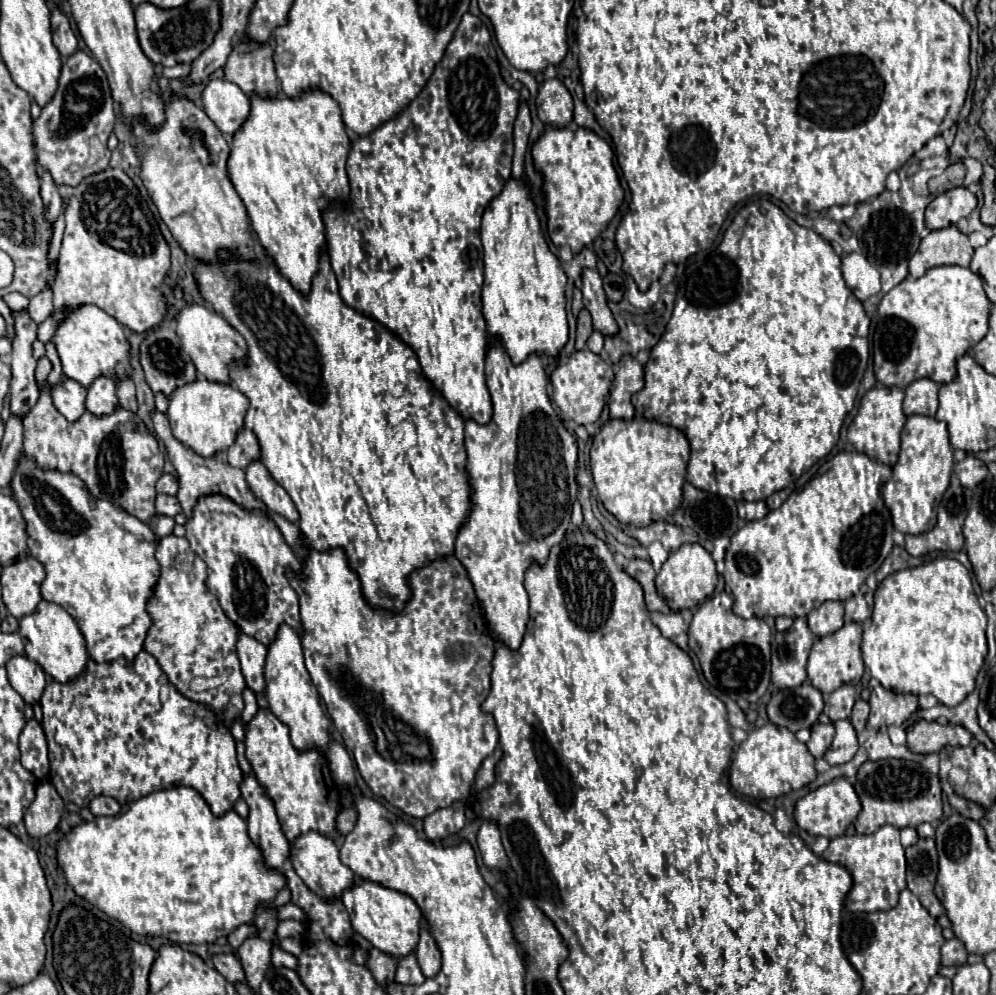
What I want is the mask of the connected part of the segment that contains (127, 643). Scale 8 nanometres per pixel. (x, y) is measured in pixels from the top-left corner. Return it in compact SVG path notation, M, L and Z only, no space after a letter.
M24 456L12 480L12 492L28 526L30 552L46 570L42 598L62 606L76 620L94 662L110 664L118 658L126 658L128 666L132 666L134 658L144 650L144 640L152 626L148 602L154 596L160 576L160 564L156 560L158 540L154 530L138 518L120 512L120 508L108 504L106 500L92 500L78 476L64 472L42 472Z

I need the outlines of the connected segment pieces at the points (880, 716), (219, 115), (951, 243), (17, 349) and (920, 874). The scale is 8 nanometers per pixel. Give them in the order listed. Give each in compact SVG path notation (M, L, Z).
M874 682L870 694L870 708L872 712L868 716L868 728L903 724L904 720L908 720L918 710L918 696L894 694Z
M210 80L202 94L204 112L222 134L232 138L250 116L250 98L228 80Z
M956 226L932 230L926 238L922 238L918 252L910 258L910 276L920 278L926 270L936 266L968 266L972 260L974 248L964 232Z
M14 312L16 338L12 340L12 382L10 382L10 412L16 418L24 418L38 400L38 384L34 378L36 360L32 358L32 342L36 340L38 324L30 320L28 312Z
M920 838L914 846L906 848L908 860L908 890L914 892L922 906L934 916L944 914L944 904L934 894L934 882L938 872L938 854L932 838Z

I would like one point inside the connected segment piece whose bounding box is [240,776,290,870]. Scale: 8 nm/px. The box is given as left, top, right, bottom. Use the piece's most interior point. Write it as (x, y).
(263, 826)

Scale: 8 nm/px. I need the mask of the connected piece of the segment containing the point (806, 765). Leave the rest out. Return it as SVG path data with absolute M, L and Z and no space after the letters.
M772 722L748 734L748 738L738 746L730 766L730 786L738 794L750 798L778 798L792 790L800 790L814 780L814 756L808 752L806 744L802 744L788 728L780 728Z

